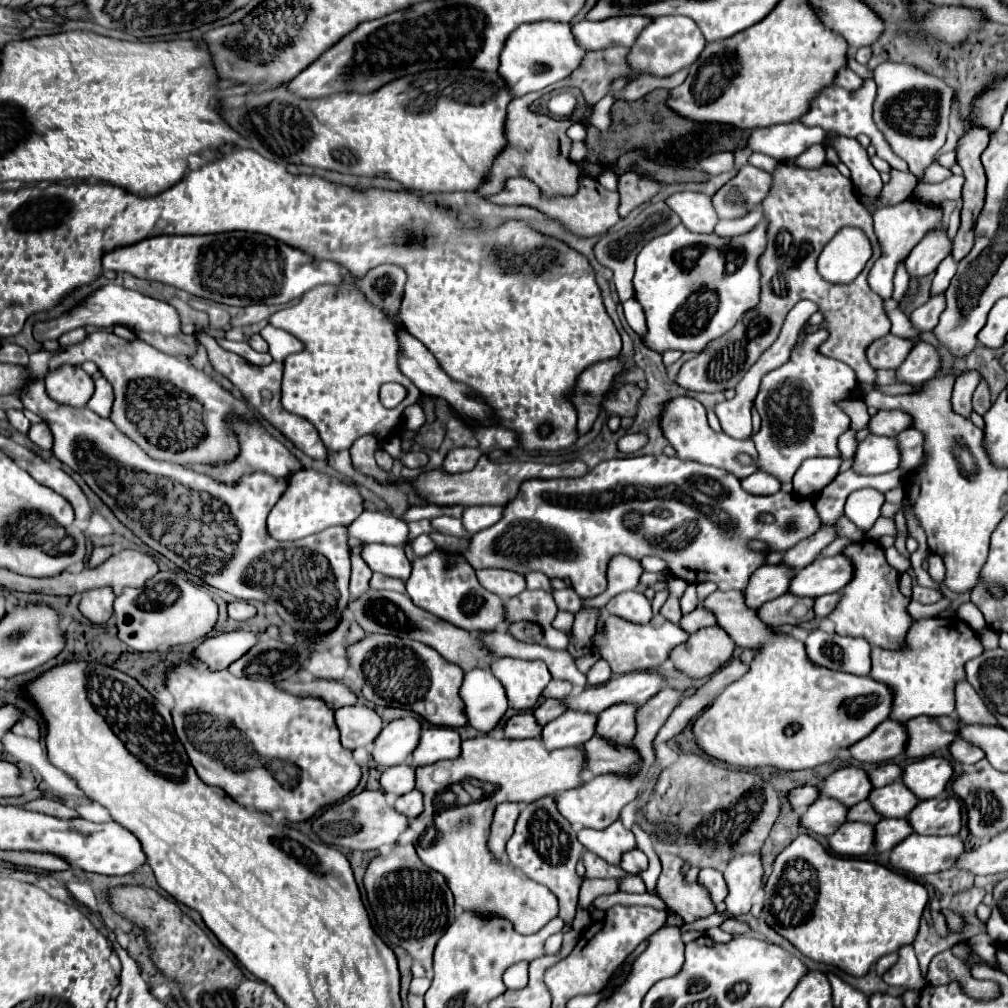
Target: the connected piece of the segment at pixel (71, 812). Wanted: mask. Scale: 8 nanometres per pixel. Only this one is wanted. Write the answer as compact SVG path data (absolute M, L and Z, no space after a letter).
M50 798L32 800L24 808L34 810L34 812L42 812L42 814L48 814L48 816L56 816L56 818L74 818L74 816L78 816L78 812L72 806L68 806L64 802L58 802L58 800L50 800Z

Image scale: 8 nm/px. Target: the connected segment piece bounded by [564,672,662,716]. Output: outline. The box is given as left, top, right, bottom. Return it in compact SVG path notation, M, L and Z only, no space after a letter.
M630 672L626 676L616 676L602 686L586 688L580 694L572 694L564 700L566 710L600 714L614 704L636 704L642 706L648 698L652 698L662 684L662 676L650 672Z

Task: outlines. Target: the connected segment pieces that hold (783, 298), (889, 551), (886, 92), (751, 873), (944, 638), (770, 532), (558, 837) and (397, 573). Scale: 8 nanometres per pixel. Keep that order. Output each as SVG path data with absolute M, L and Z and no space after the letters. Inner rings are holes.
M792 158L776 166L772 174L774 182L770 194L764 198L764 218L768 222L768 244L760 256L762 272L762 292L760 302L750 312L738 320L738 324L726 332L726 336L712 340L700 354L684 362L676 382L686 390L696 392L724 392L734 388L744 372L760 358L764 350L772 346L778 338L782 322L788 310L798 300L814 300L820 306L820 314L829 331L829 338L820 346L820 352L848 364L860 382L876 382L876 371L866 362L866 348L890 332L890 318L884 310L884 300L872 294L866 278L874 266L874 256L867 262L856 282L842 286L830 284L816 272L816 258L820 256L824 244L844 226L856 226L866 232L874 242L876 254L882 254L878 238L874 236L872 214L854 196L850 178L844 178L836 166L824 164L820 168L802 168Z
M894 546L892 548L886 548L884 550L886 552L886 558L888 558L888 562L900 572L900 574L904 574L904 572L908 572L912 566L910 566L910 560L906 558L906 556L902 556Z
M882 62L874 70L874 80L878 86L874 100L874 124L884 134L892 150L908 162L910 172L914 176L922 176L924 168L934 162L938 150L946 142L954 90L946 80L924 72L914 64L902 62Z
M742 854L728 862L724 870L724 880L728 884L726 910L732 916L750 912L752 896L760 888L762 880L762 862L758 854Z
M958 618L918 620L910 626L904 650L872 648L870 678L886 684L892 692L892 720L914 716L950 716L954 712L954 684L964 678L964 664L982 652L974 630Z
M676 396L664 402L662 414L660 414L660 430L664 438L668 440L668 444L676 450L678 458L666 458L664 454L660 454L660 456L606 460L606 462L600 462L596 468L592 468L588 476L578 478L576 484L574 480L566 480L566 478L526 480L522 482L518 496L514 496L514 500L506 504L502 520L471 537L468 550L464 552L464 558L476 570L478 568L506 568L518 574L538 570L538 572L544 572L548 578L562 578L562 580L568 578L572 582L572 588L578 592L582 600L594 598L606 590L606 566L614 554L628 554L636 560L648 554L662 556L668 562L668 570L686 582L692 582L692 584L702 582L702 580L688 580L688 570L694 570L694 572L700 572L700 578L704 576L704 580L718 584L718 590L744 590L750 574L764 564L764 554L756 554L746 548L748 540L764 540L770 544L772 552L788 550L794 544L798 544L798 540L804 540L806 536L812 536L814 532L818 532L822 524L834 524L836 518L842 516L842 508L850 492L860 488L876 488L880 492L888 492L896 486L902 486L902 480L904 480L904 472L900 470L880 474L880 476L860 476L852 470L838 474L838 468L842 464L840 458L808 458L798 468L792 480L796 496L786 494L782 490L772 496L752 496L742 490L740 480L754 474L756 464L750 464L750 466L736 464L736 456L740 452L746 452L748 456L752 456L752 460L756 460L758 454L756 454L754 442L734 440L732 436L716 434L706 422L706 408L696 398ZM814 494L818 496L812 504L808 498ZM760 512L770 512L774 516L774 524L760 524L756 520Z
M558 794L542 796L530 804L526 804L520 812L520 818L516 822L516 830L512 838L508 840L506 852L510 858L510 864L518 870L522 870L528 878L548 886L560 900L560 918L566 924L574 922L576 916L576 902L578 902L578 890L582 884L582 878L576 876L576 862L580 858L582 844L576 838L576 832L572 830L570 822L560 814L554 800Z
M366 544L362 550L362 558L372 572L380 572L400 580L408 580L410 576L410 560L406 558L404 548L386 544Z

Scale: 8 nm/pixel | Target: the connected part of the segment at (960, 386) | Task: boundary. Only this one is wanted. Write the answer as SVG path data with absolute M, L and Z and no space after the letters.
M966 372L966 376L958 376L956 384L954 384L954 392L952 392L952 408L962 414L962 416L970 416L972 412L972 392L978 386L978 372Z

